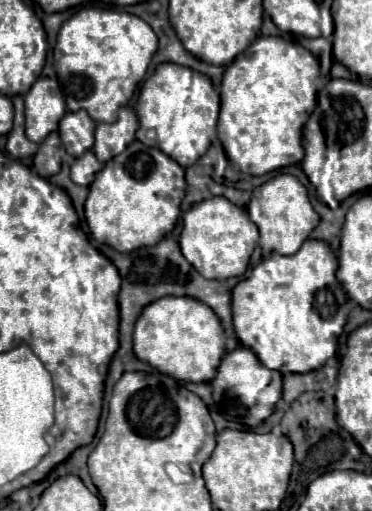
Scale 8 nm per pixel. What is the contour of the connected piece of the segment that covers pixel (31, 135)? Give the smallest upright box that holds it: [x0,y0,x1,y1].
[26,78,66,142]

